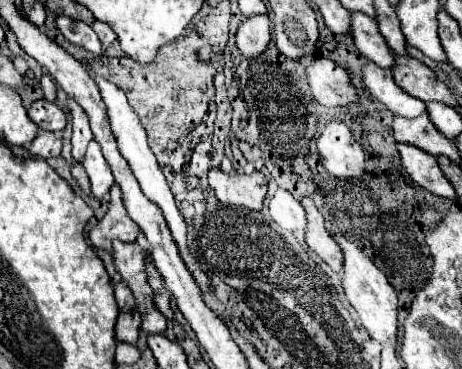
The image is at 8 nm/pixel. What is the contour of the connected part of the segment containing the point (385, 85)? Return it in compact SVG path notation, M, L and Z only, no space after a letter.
M366 62L366 66L362 66L362 82L366 84L366 88L374 98L378 98L390 112L398 116L414 118L426 112L422 100L406 96L406 92L402 92L400 86L394 84L390 70L384 70L374 62Z

